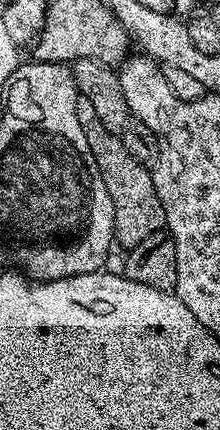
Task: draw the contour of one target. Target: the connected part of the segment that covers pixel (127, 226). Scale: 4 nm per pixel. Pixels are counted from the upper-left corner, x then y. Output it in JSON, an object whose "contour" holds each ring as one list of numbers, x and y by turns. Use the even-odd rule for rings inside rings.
{"contour":[[78,95,77,113,79,126,83,126,83,134,87,138,87,146,91,146,91,158,95,158,95,166,99,166,99,174,103,178,103,186,107,186,107,194,111,194,111,206,115,206,113,239,121,236,117,244,125,250,139,246,143,238,165,228,163,202,159,202,153,173,146,165,131,158,131,154,127,154,127,146,123,146,118,133,107,130,103,122,99,122,89,99]]}

